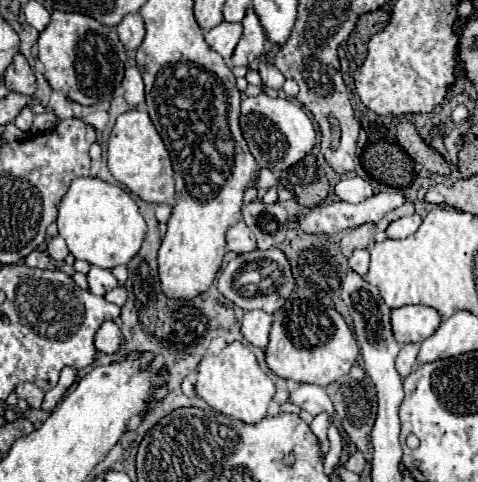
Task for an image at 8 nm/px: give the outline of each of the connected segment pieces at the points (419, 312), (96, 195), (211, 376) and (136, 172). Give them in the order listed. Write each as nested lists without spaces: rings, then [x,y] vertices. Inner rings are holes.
[[[402,306],[392,310],[392,332],[400,344],[424,342],[440,326],[440,314],[430,306]]]
[[[90,176],[72,180],[68,192],[58,204],[56,224],[58,234],[66,240],[70,254],[74,254],[76,260],[86,260],[88,264],[100,268],[128,264],[128,260],[140,250],[146,234],[146,222],[130,194],[120,186]]]
[[[242,342],[228,344],[220,354],[204,356],[198,364],[198,382],[194,388],[212,410],[232,416],[244,424],[256,424],[266,416],[268,404],[276,390],[270,376],[258,366],[254,352]]]
[[[130,110],[116,118],[108,140],[108,170],[128,192],[136,194],[140,200],[150,204],[176,204],[172,162],[160,134],[150,122],[148,112]]]

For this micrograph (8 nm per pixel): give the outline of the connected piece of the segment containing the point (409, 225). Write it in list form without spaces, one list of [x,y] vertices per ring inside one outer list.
[[[418,214],[398,218],[386,228],[386,234],[388,234],[388,238],[406,238],[418,230],[420,222],[422,222],[422,218]]]

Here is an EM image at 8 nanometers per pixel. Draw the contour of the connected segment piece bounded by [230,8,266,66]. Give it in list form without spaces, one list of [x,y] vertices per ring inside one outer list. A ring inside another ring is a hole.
[[[248,8],[246,16],[242,20],[242,26],[244,26],[244,32],[242,32],[242,38],[230,58],[230,66],[248,66],[264,52],[266,34],[264,34],[264,28],[252,8]]]

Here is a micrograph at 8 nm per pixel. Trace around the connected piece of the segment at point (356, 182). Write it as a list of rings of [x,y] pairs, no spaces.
[[[344,176],[336,182],[334,194],[344,202],[362,202],[374,194],[372,186],[358,176]]]

